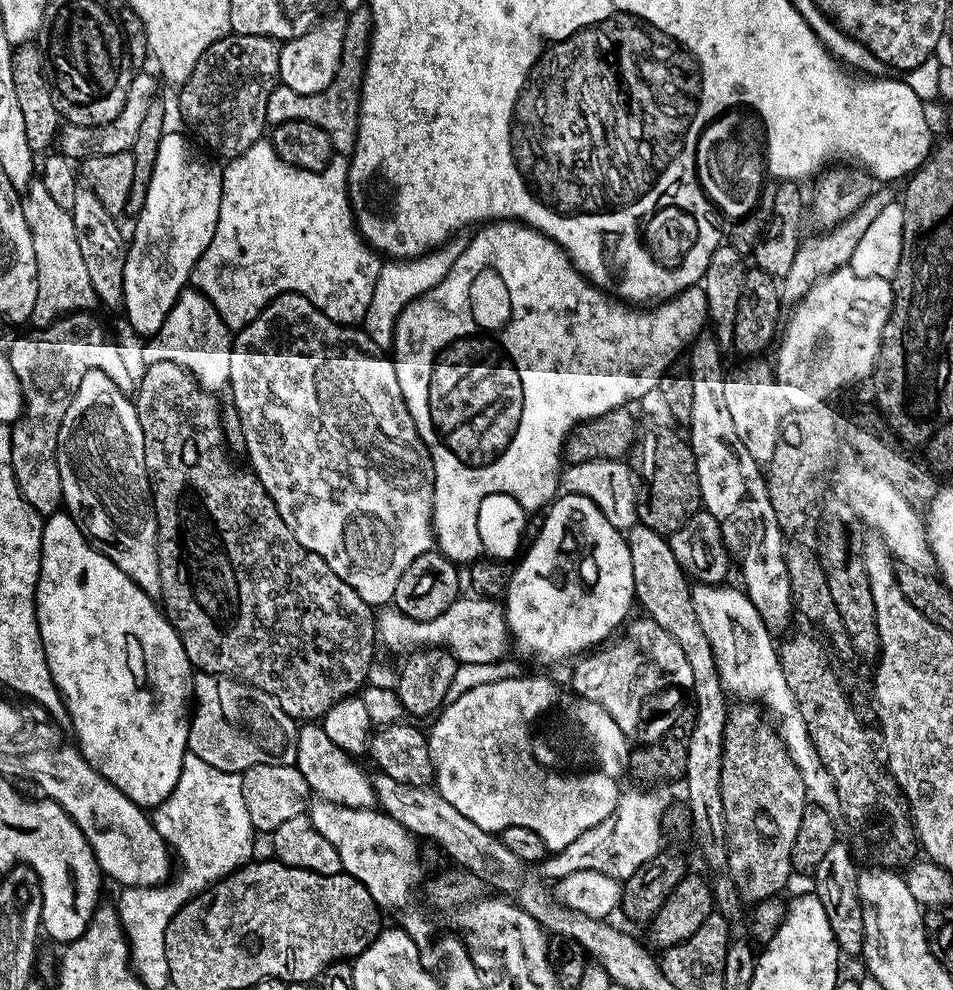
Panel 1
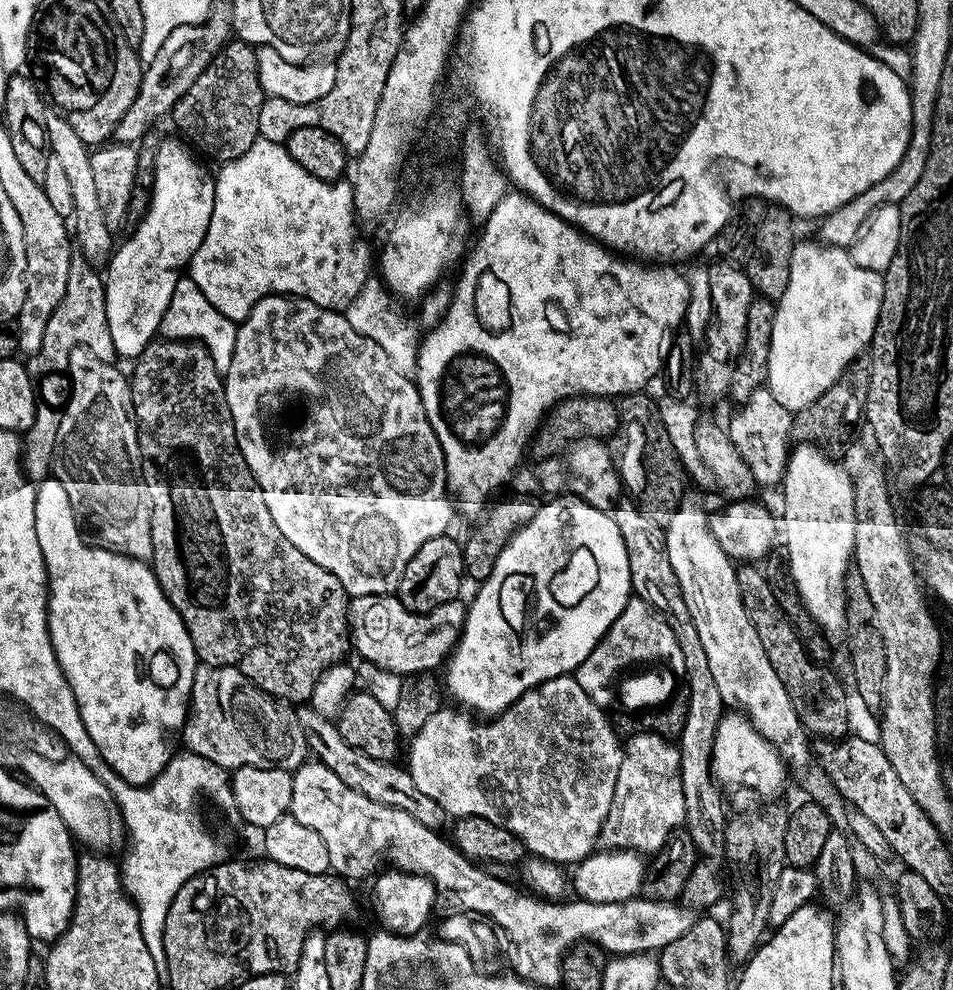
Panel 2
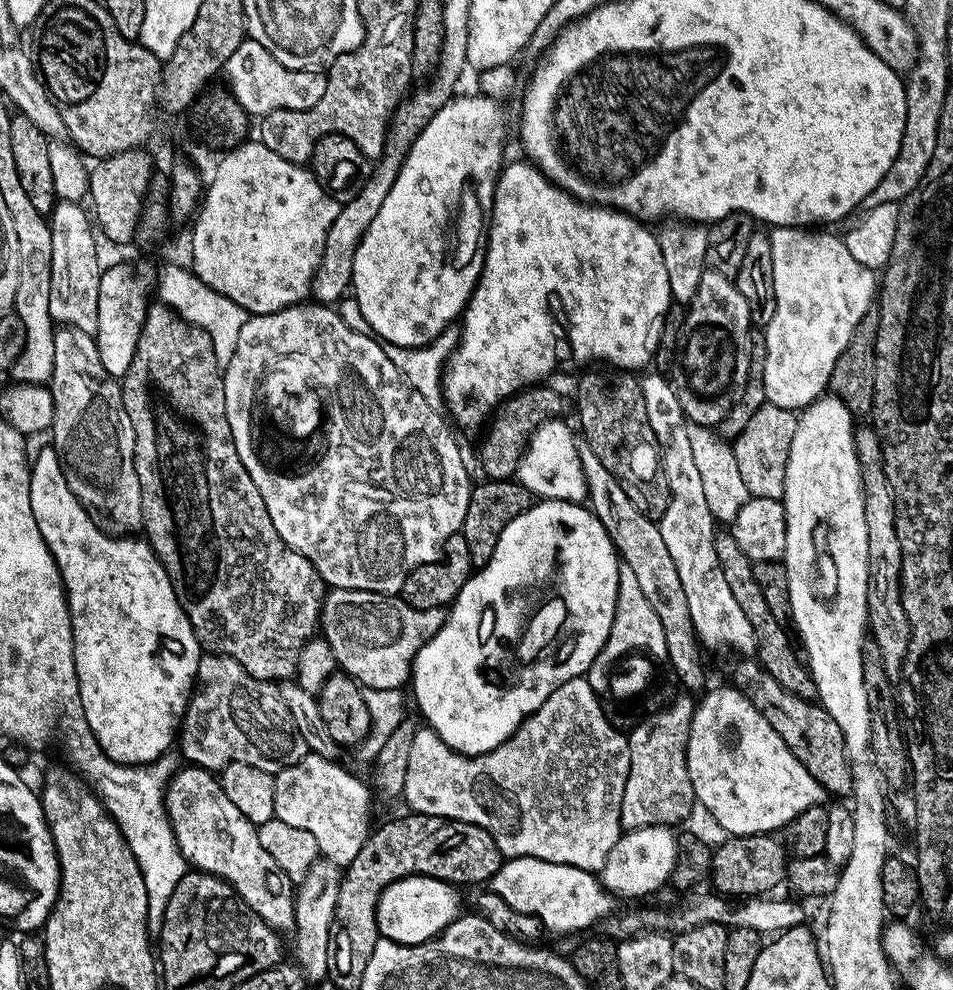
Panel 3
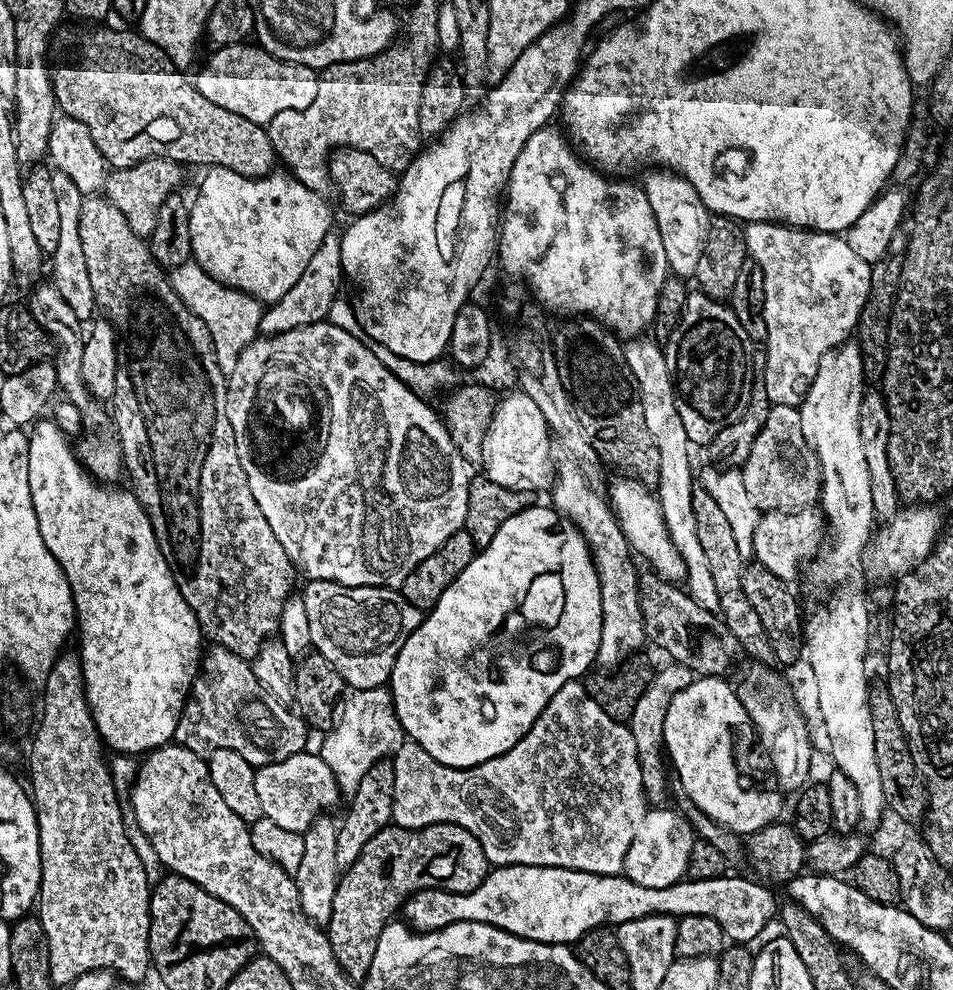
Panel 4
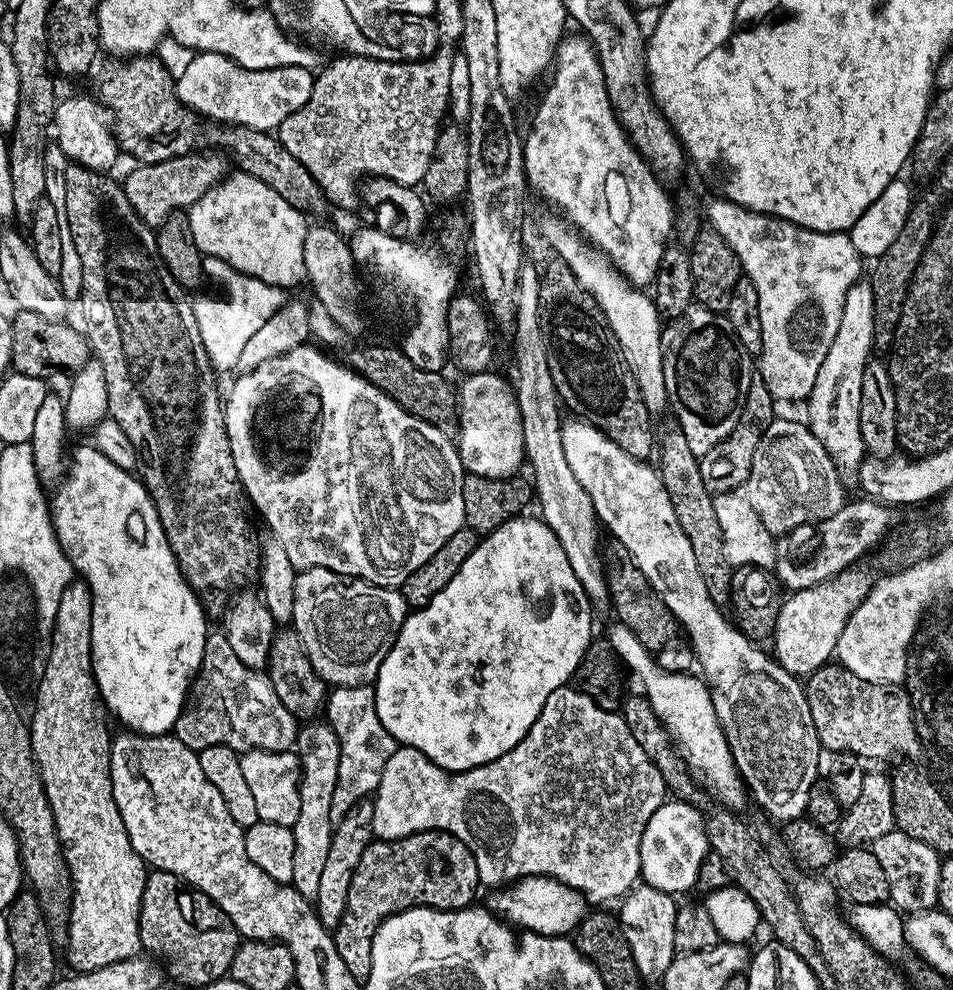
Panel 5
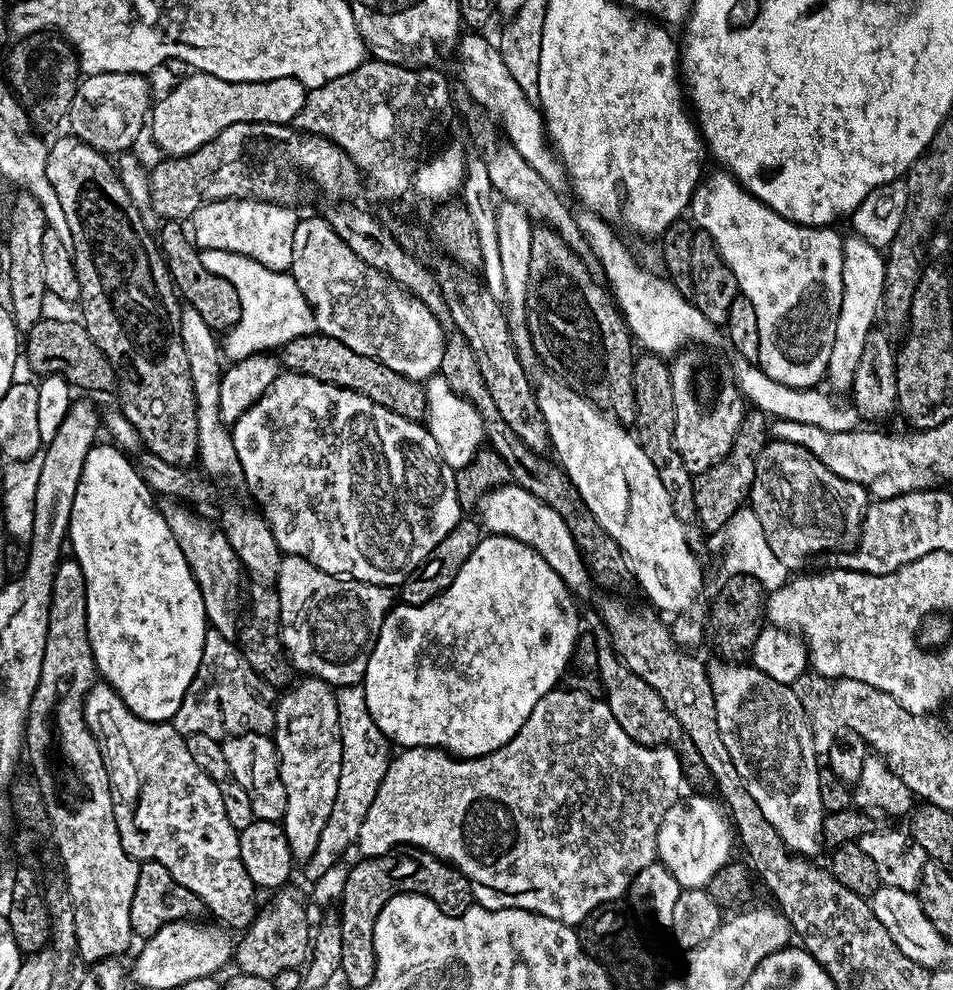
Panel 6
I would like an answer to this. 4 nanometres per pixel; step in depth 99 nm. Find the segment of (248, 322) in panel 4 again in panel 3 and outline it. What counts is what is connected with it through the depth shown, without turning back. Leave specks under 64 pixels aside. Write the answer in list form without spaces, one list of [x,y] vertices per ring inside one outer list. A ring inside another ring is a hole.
[[[172,264],[164,273],[158,276],[158,292],[160,288],[159,299],[173,308],[183,320],[189,320],[194,326],[206,330],[206,334],[213,336],[212,341],[216,347],[217,357],[227,358],[234,354],[234,346],[238,342],[238,334],[242,330],[246,313],[242,306],[230,302],[222,294],[218,294],[206,282],[202,282],[187,267],[179,268]]]

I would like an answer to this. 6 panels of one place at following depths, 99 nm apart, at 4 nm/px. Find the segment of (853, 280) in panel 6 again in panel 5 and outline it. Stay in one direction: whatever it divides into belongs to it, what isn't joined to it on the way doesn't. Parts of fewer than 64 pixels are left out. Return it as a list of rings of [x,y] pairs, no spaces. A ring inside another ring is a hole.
[[[857,282],[846,294],[846,306],[842,306],[842,322],[822,366],[818,366],[818,378],[814,378],[812,392],[806,407],[808,428],[822,442],[822,446],[836,463],[841,477],[855,477],[860,464],[866,458],[862,430],[858,422],[858,410],[862,402],[862,370],[874,352],[874,294],[871,283]]]

